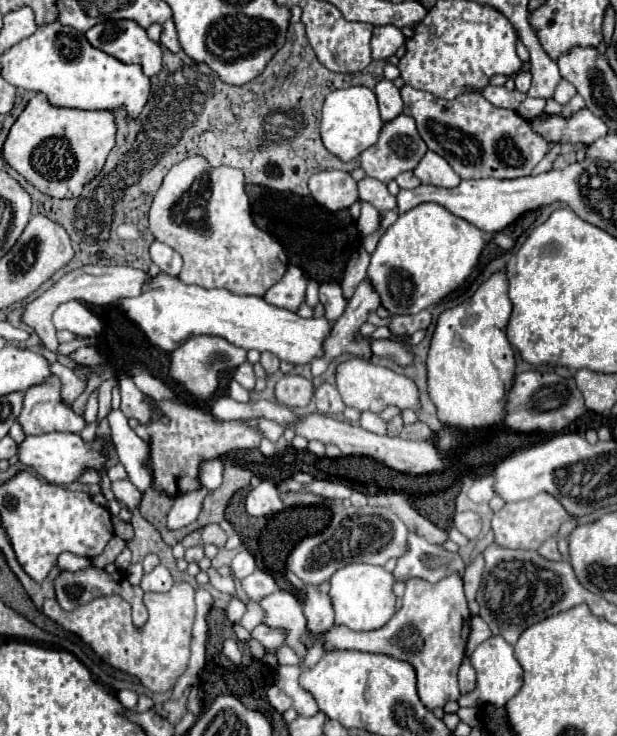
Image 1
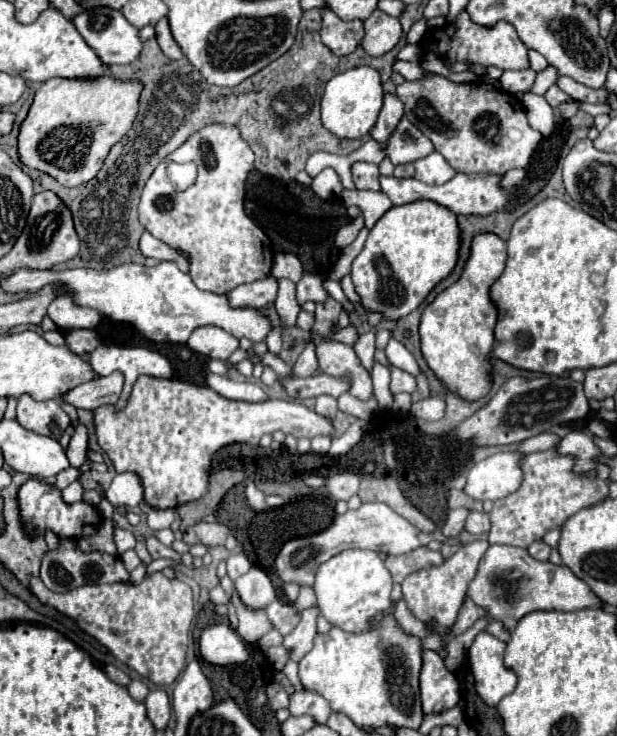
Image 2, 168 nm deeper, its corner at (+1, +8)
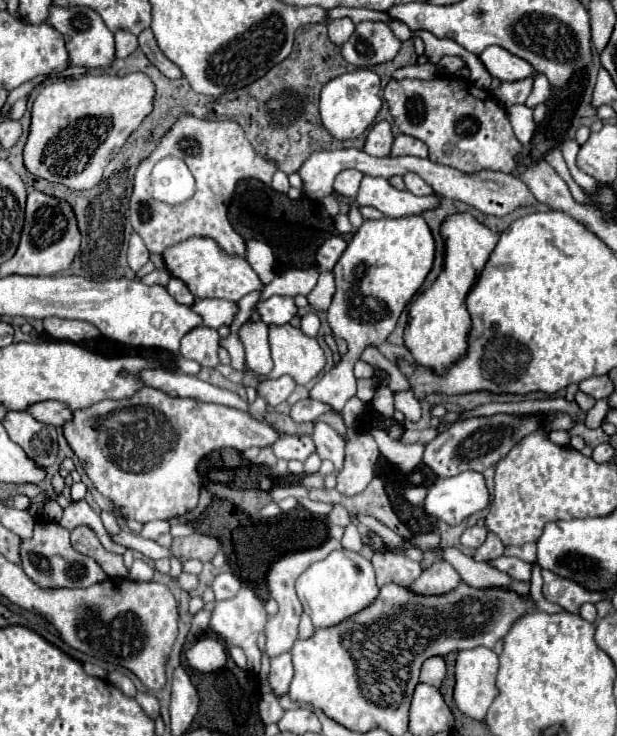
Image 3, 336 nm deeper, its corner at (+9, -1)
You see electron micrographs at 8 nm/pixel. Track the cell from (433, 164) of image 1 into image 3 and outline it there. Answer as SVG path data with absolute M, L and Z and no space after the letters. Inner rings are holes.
M407 173L405 177L405 185L407 185L407 189L413 193L413 195L429 195L433 189L431 189L431 185L427 183L427 181L423 181L419 175L415 175L415 173Z

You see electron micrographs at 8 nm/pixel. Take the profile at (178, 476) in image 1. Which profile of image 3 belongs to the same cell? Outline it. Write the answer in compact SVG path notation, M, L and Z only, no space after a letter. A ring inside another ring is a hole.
M141 387L133 397L127 399L105 399L91 405L89 409L75 411L73 421L65 423L63 433L97 491L113 501L121 509L123 517L131 517L139 523L173 519L187 515L197 507L201 491L197 465L205 455L225 447L243 453L249 447L269 447L283 437L275 425L265 419L255 419L249 411L239 411L217 403L201 403L197 399L171 397L153 387Z

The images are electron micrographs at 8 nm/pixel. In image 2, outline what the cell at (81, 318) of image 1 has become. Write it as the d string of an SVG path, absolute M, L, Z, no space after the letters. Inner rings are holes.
M69 296L55 298L49 308L47 316L61 328L61 330L77 330L77 328L97 328L101 322L101 314L95 308L81 308L75 306Z

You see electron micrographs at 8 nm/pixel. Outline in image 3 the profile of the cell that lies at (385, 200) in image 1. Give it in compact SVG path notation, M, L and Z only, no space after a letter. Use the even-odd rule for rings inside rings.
M345 169L335 179L335 191L339 191L341 195L345 195L349 199L355 199L357 191L359 191L361 179L363 179L361 171L357 171L357 169Z

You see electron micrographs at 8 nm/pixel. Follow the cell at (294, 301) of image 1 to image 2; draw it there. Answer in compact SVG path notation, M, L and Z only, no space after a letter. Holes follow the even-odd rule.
M267 276L251 284L239 284L225 294L231 308L263 308L277 298L277 278Z

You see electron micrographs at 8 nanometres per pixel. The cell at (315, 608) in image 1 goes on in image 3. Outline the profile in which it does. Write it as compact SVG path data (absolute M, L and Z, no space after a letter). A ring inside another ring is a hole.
M291 651L281 653L271 659L271 671L269 671L269 683L275 689L277 695L287 693L289 683L293 679L293 663L291 663Z

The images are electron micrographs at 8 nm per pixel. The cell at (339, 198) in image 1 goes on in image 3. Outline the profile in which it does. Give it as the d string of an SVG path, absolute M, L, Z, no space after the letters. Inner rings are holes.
M275 171L275 175L273 175L273 181L271 181L271 187L275 189L275 191L279 191L279 193L287 193L289 191L289 177L283 173L283 171Z

